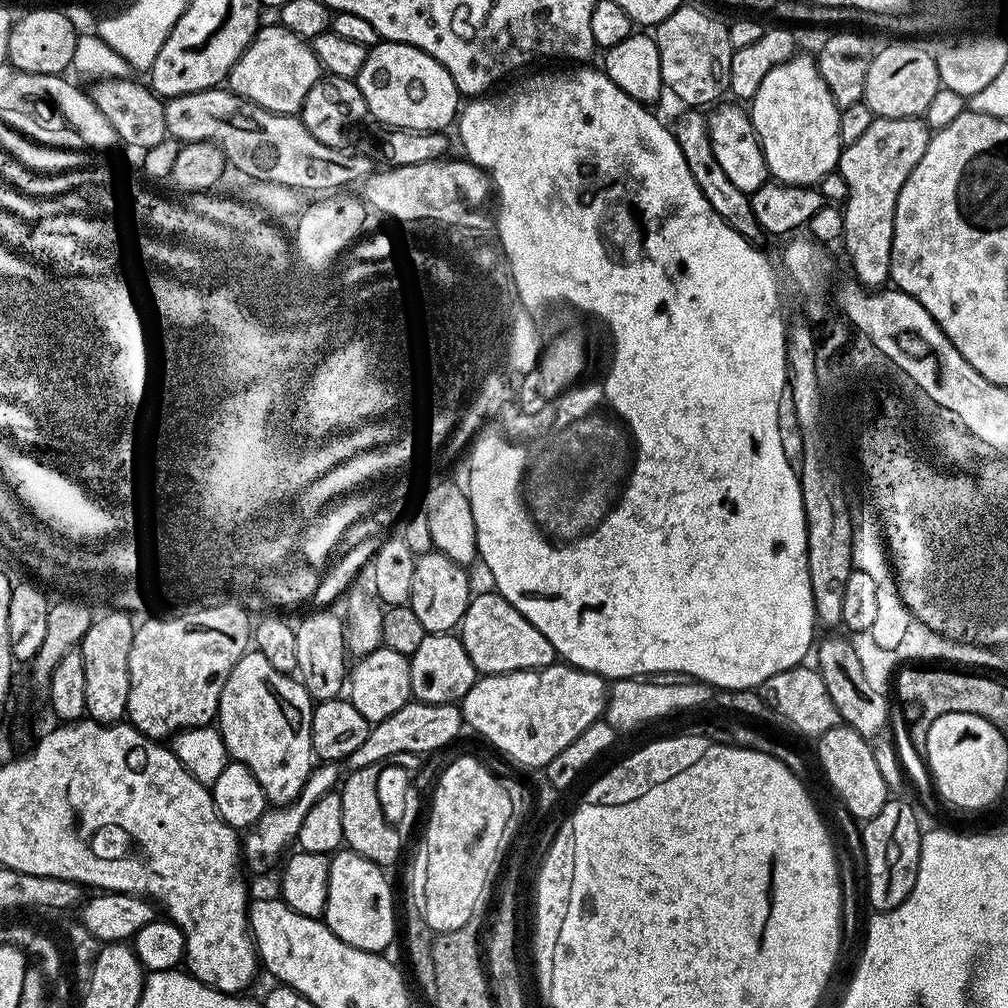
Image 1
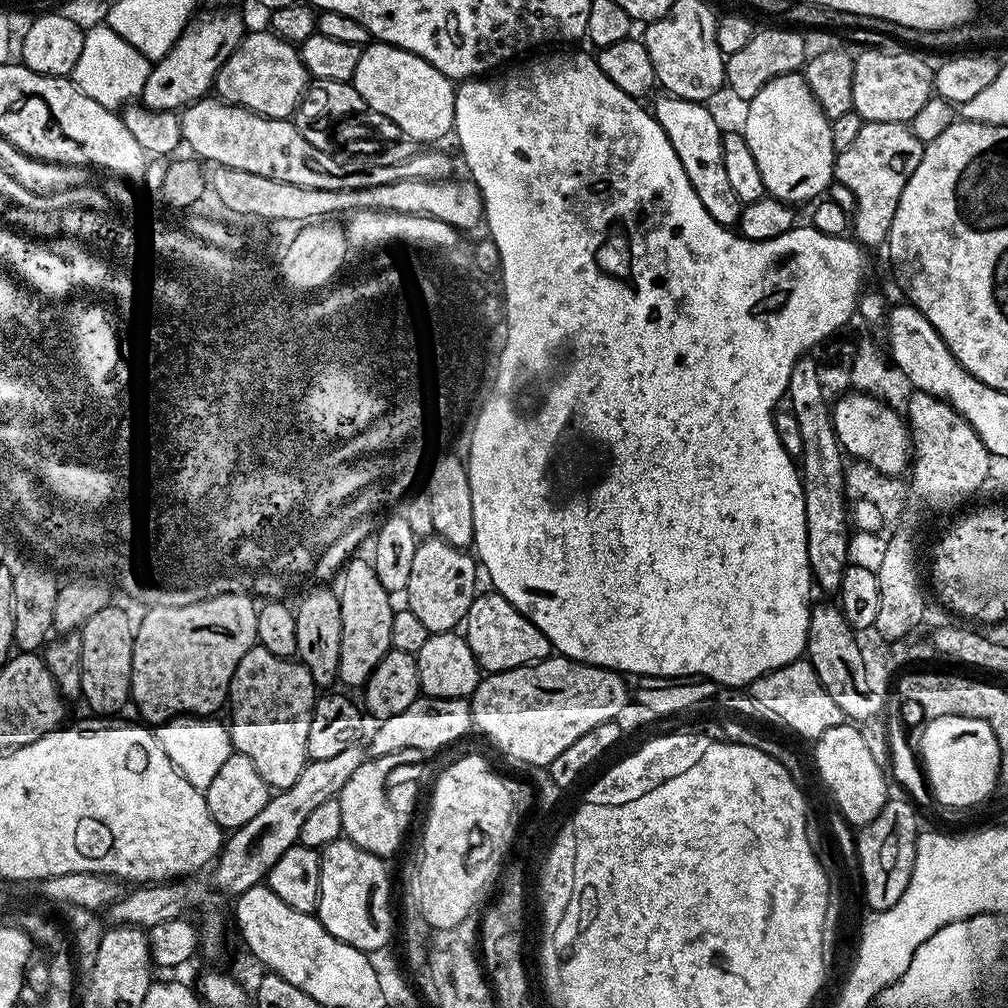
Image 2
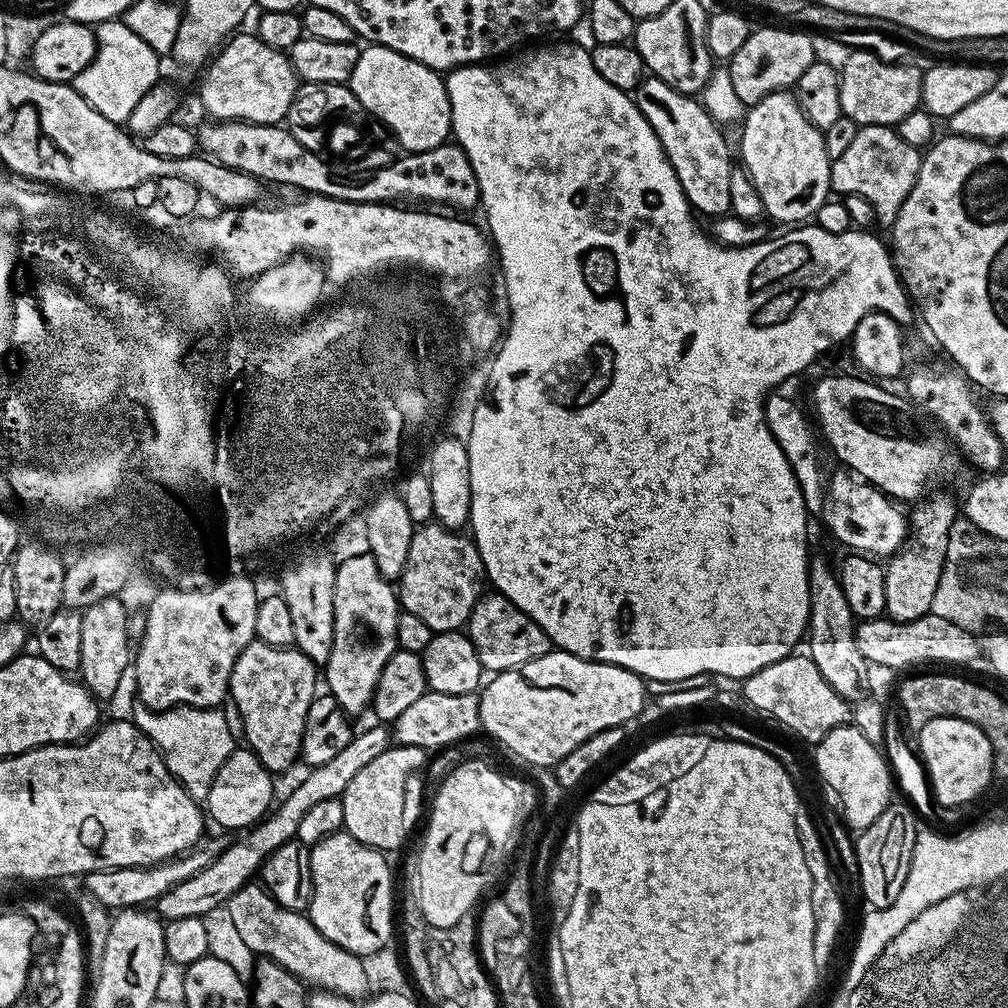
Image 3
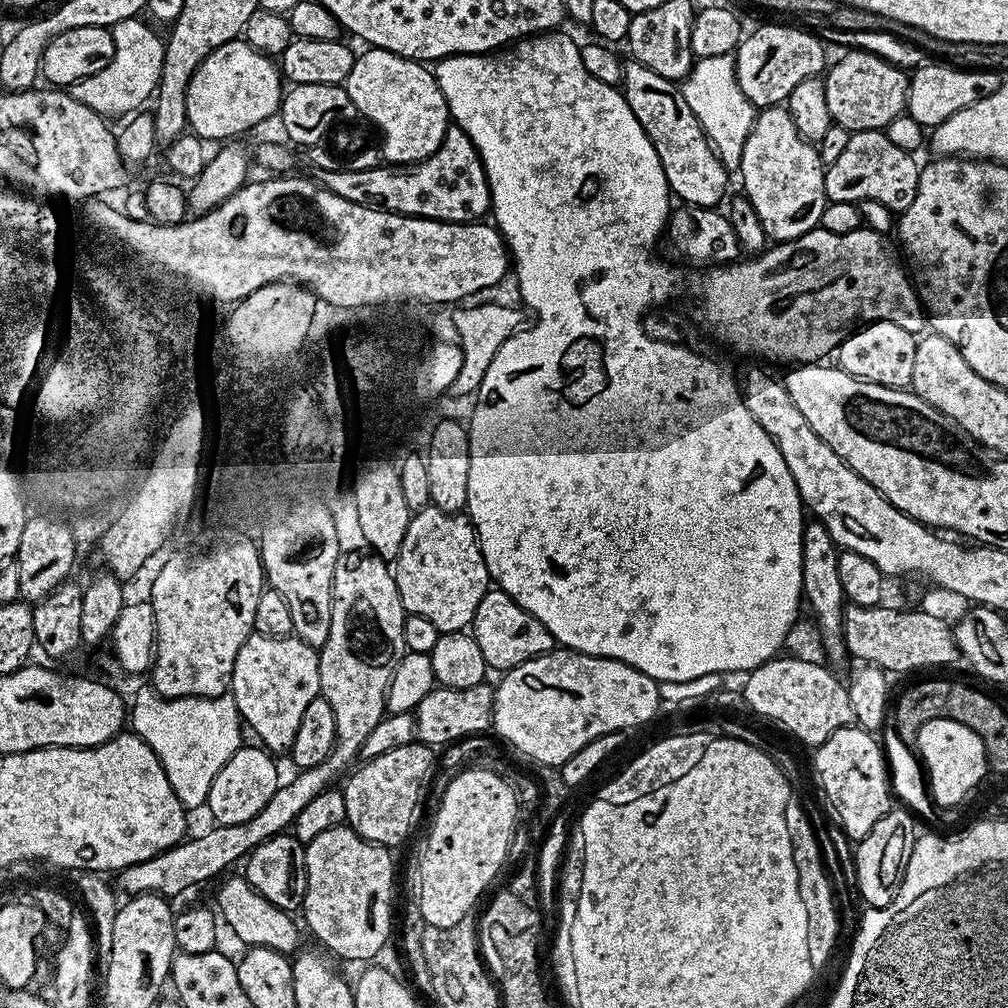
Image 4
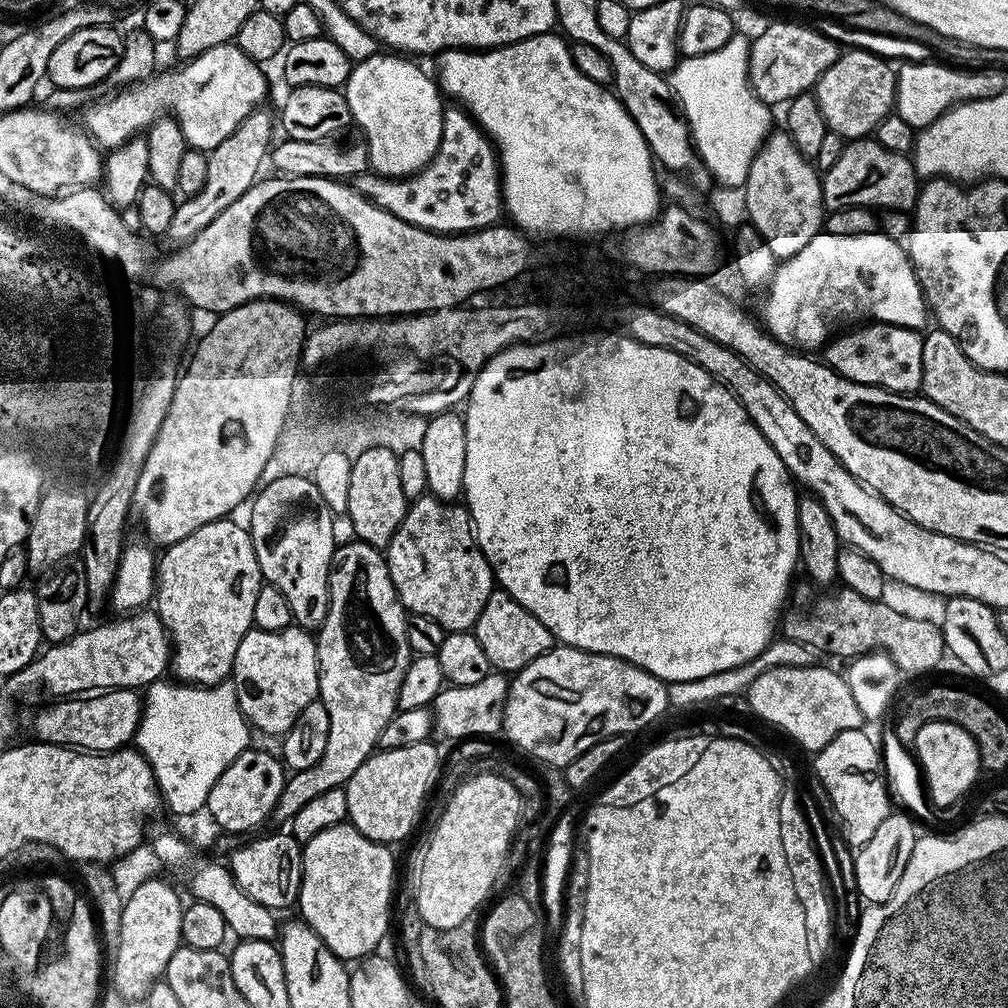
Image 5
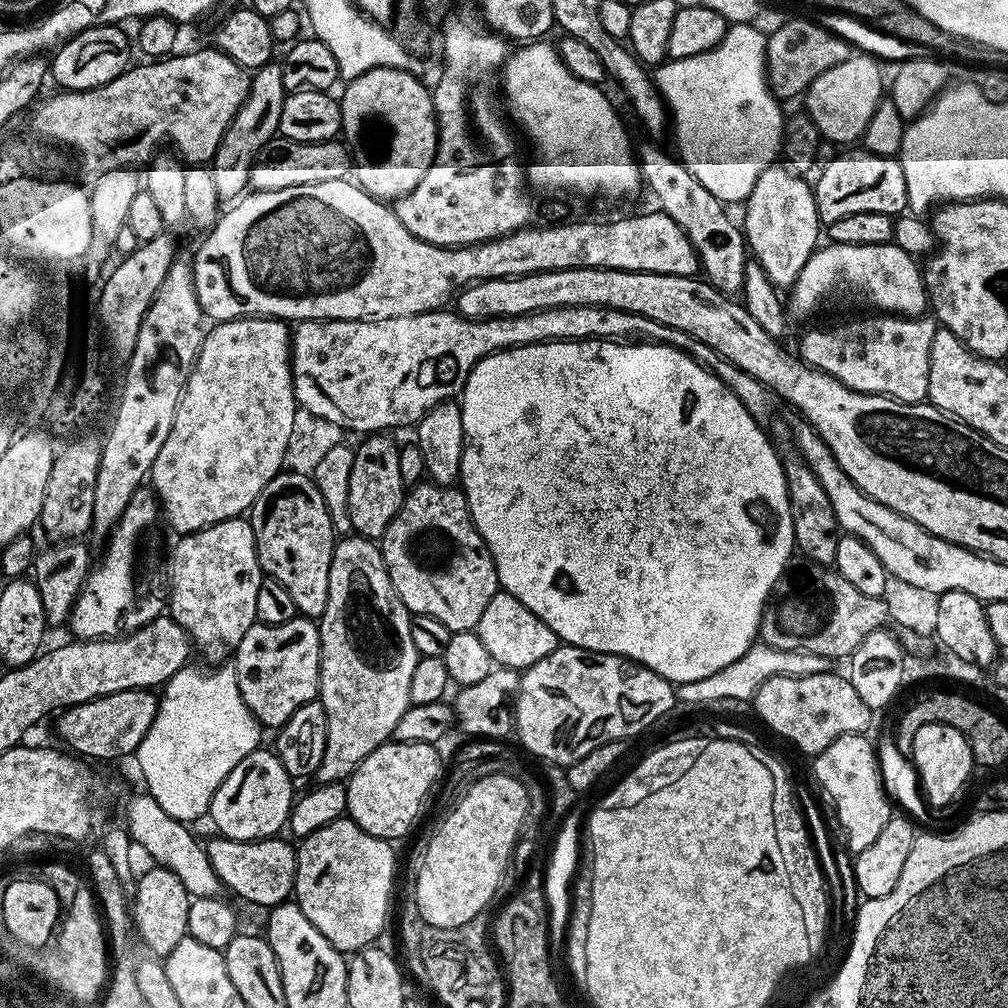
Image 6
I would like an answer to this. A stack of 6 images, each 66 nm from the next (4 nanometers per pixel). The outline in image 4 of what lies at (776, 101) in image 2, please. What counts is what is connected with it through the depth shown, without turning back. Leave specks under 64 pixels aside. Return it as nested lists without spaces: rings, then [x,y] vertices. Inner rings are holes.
[[[787,107],[757,111],[746,146],[742,146],[738,175],[744,179],[743,195],[757,211],[769,241],[793,240],[819,225],[826,203],[824,173],[817,145],[798,134]]]

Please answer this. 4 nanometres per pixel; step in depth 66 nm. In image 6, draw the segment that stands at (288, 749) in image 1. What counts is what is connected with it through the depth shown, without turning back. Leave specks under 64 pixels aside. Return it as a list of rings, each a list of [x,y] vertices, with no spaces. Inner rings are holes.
[[[296,615],[290,622],[250,626],[234,651],[238,690],[265,729],[279,730],[306,702],[320,694],[320,629],[315,619]]]

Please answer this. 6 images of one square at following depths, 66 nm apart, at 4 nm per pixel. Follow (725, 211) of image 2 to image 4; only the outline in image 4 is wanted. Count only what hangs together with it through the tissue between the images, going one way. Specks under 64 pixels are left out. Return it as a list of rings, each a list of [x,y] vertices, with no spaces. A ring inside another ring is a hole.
[[[629,59],[624,64],[622,91],[630,110],[634,110],[634,118],[638,118],[642,130],[646,130],[658,154],[658,162],[662,162],[662,170],[666,174],[671,195],[675,199],[677,196],[680,202],[693,208],[716,208],[719,200],[724,196],[724,191],[728,188],[730,172],[716,155],[716,150],[709,142],[708,135],[702,130],[698,118],[694,118],[694,110],[686,106],[683,91],[673,81],[662,78],[662,74],[654,74],[654,70],[642,66],[634,59]]]

